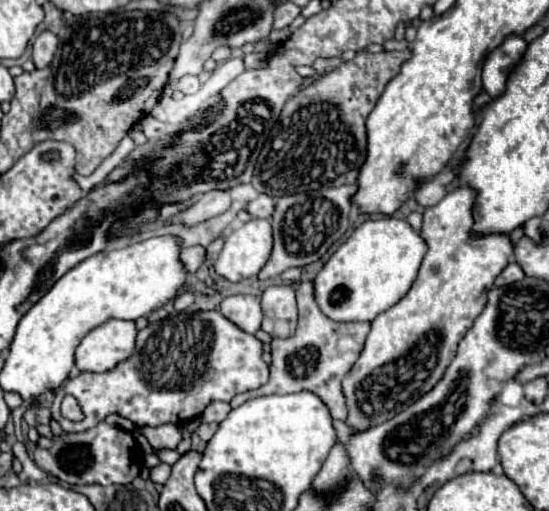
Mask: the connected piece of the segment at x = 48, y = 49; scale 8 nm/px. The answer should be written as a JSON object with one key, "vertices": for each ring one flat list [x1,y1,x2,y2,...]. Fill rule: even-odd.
{"vertices":[[41,32,41,34,35,38,33,48,31,48,35,68,45,68,45,66,49,66,49,62,53,60,53,54,55,54,55,50,57,50,57,44,59,44,59,38,57,38,53,32]]}

